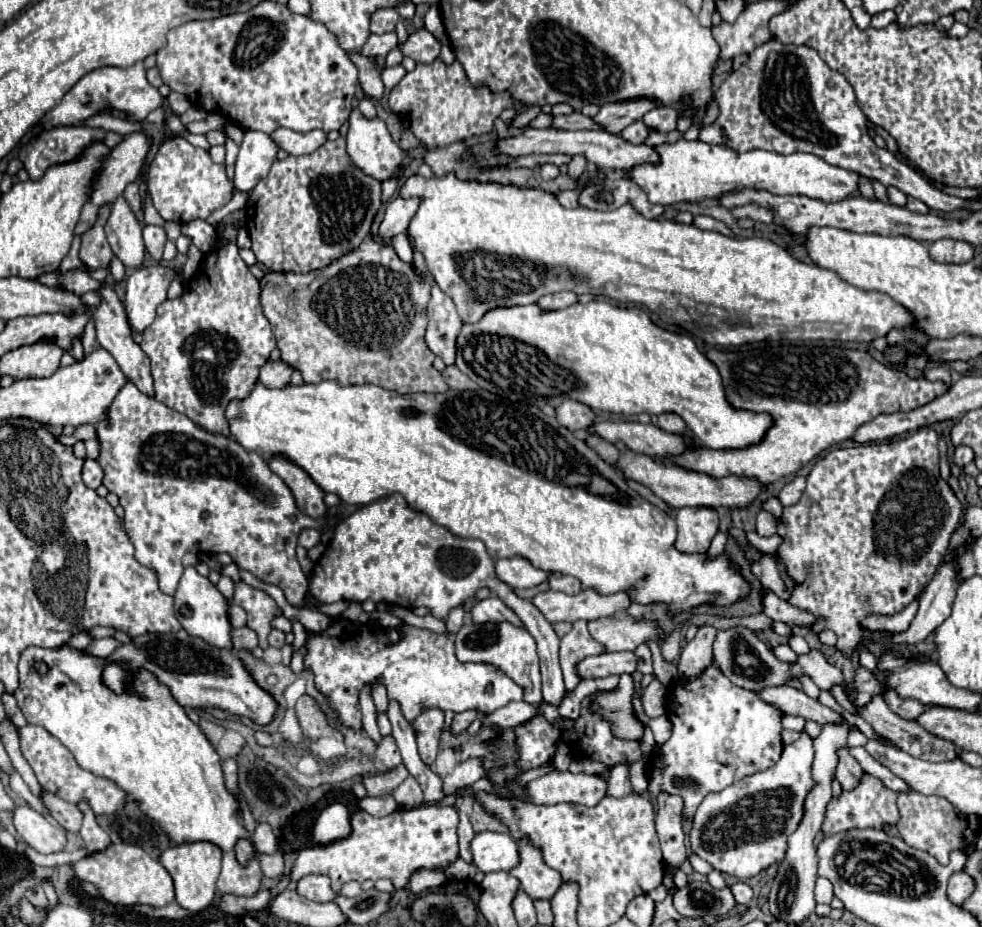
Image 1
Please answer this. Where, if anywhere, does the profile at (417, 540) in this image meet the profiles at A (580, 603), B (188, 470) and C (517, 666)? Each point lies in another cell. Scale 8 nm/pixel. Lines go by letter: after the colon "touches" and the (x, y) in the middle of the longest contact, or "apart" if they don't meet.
A: touches (540, 612)
B: touches (307, 584)
C: touches (538, 660)

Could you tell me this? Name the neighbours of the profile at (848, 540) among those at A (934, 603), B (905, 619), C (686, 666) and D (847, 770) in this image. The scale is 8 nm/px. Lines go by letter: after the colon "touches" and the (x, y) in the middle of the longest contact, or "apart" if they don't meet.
A: touches (931, 579)
B: touches (882, 615)
C: apart
D: apart

